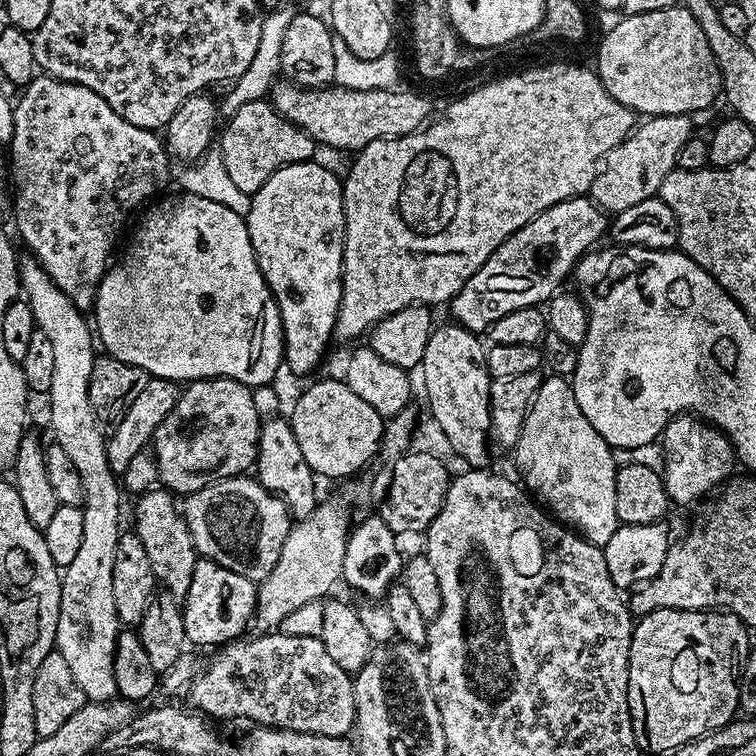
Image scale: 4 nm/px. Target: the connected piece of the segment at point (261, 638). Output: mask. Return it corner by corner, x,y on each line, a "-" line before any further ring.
273,630
267,634
253,635
253,640
249,638
241,638
233,640
221,647
220,652
208,665
204,668
204,673
197,675
193,679
190,687
187,689
186,695
192,699
191,707
195,711
211,718
213,721
220,720
252,720
253,725
263,726
265,728
285,728
294,732
305,732
306,734
322,734
323,736
343,736
347,737
356,726
356,686
353,677
346,670
342,670
342,666
338,666
338,662
334,662
334,658
330,658
330,654
326,654
326,646
320,640
319,636
291,636
279,630

